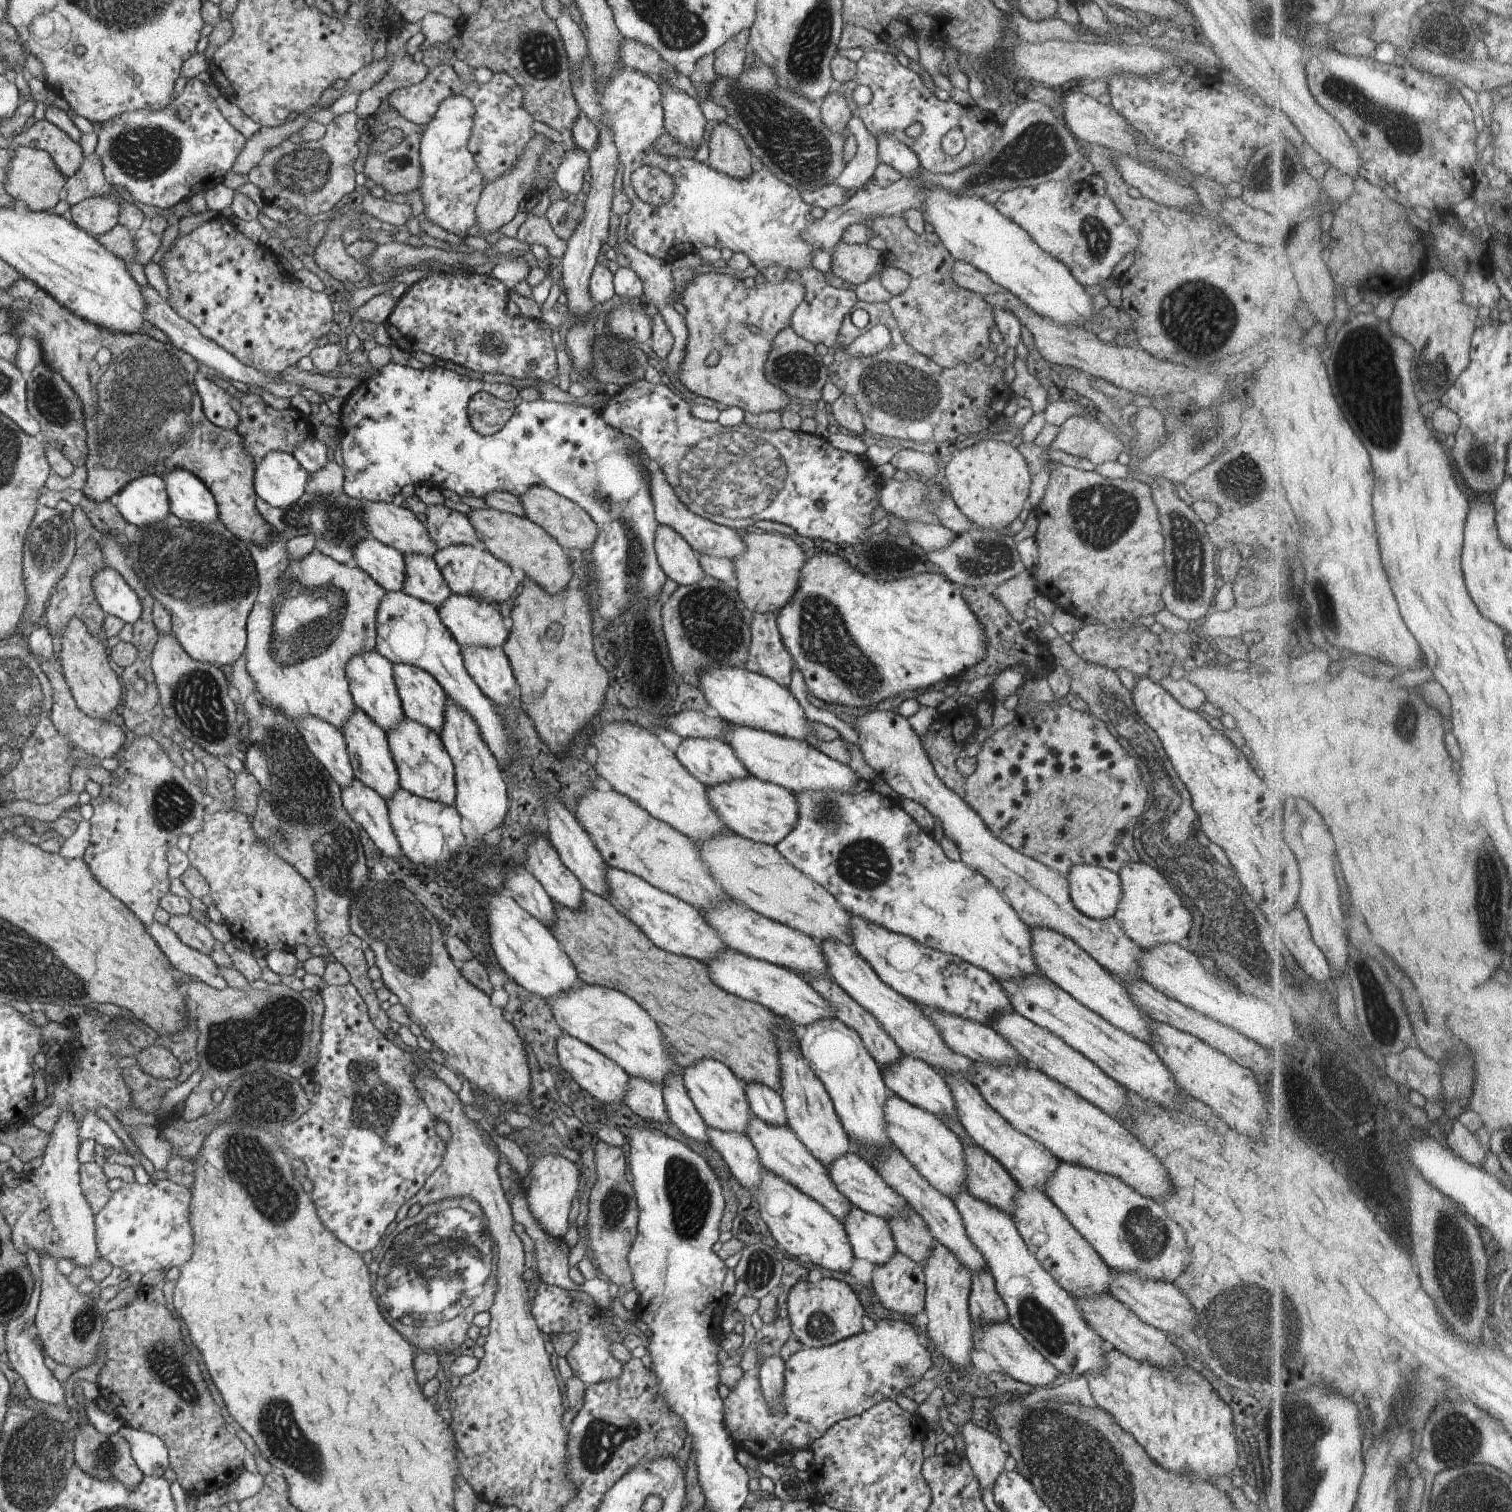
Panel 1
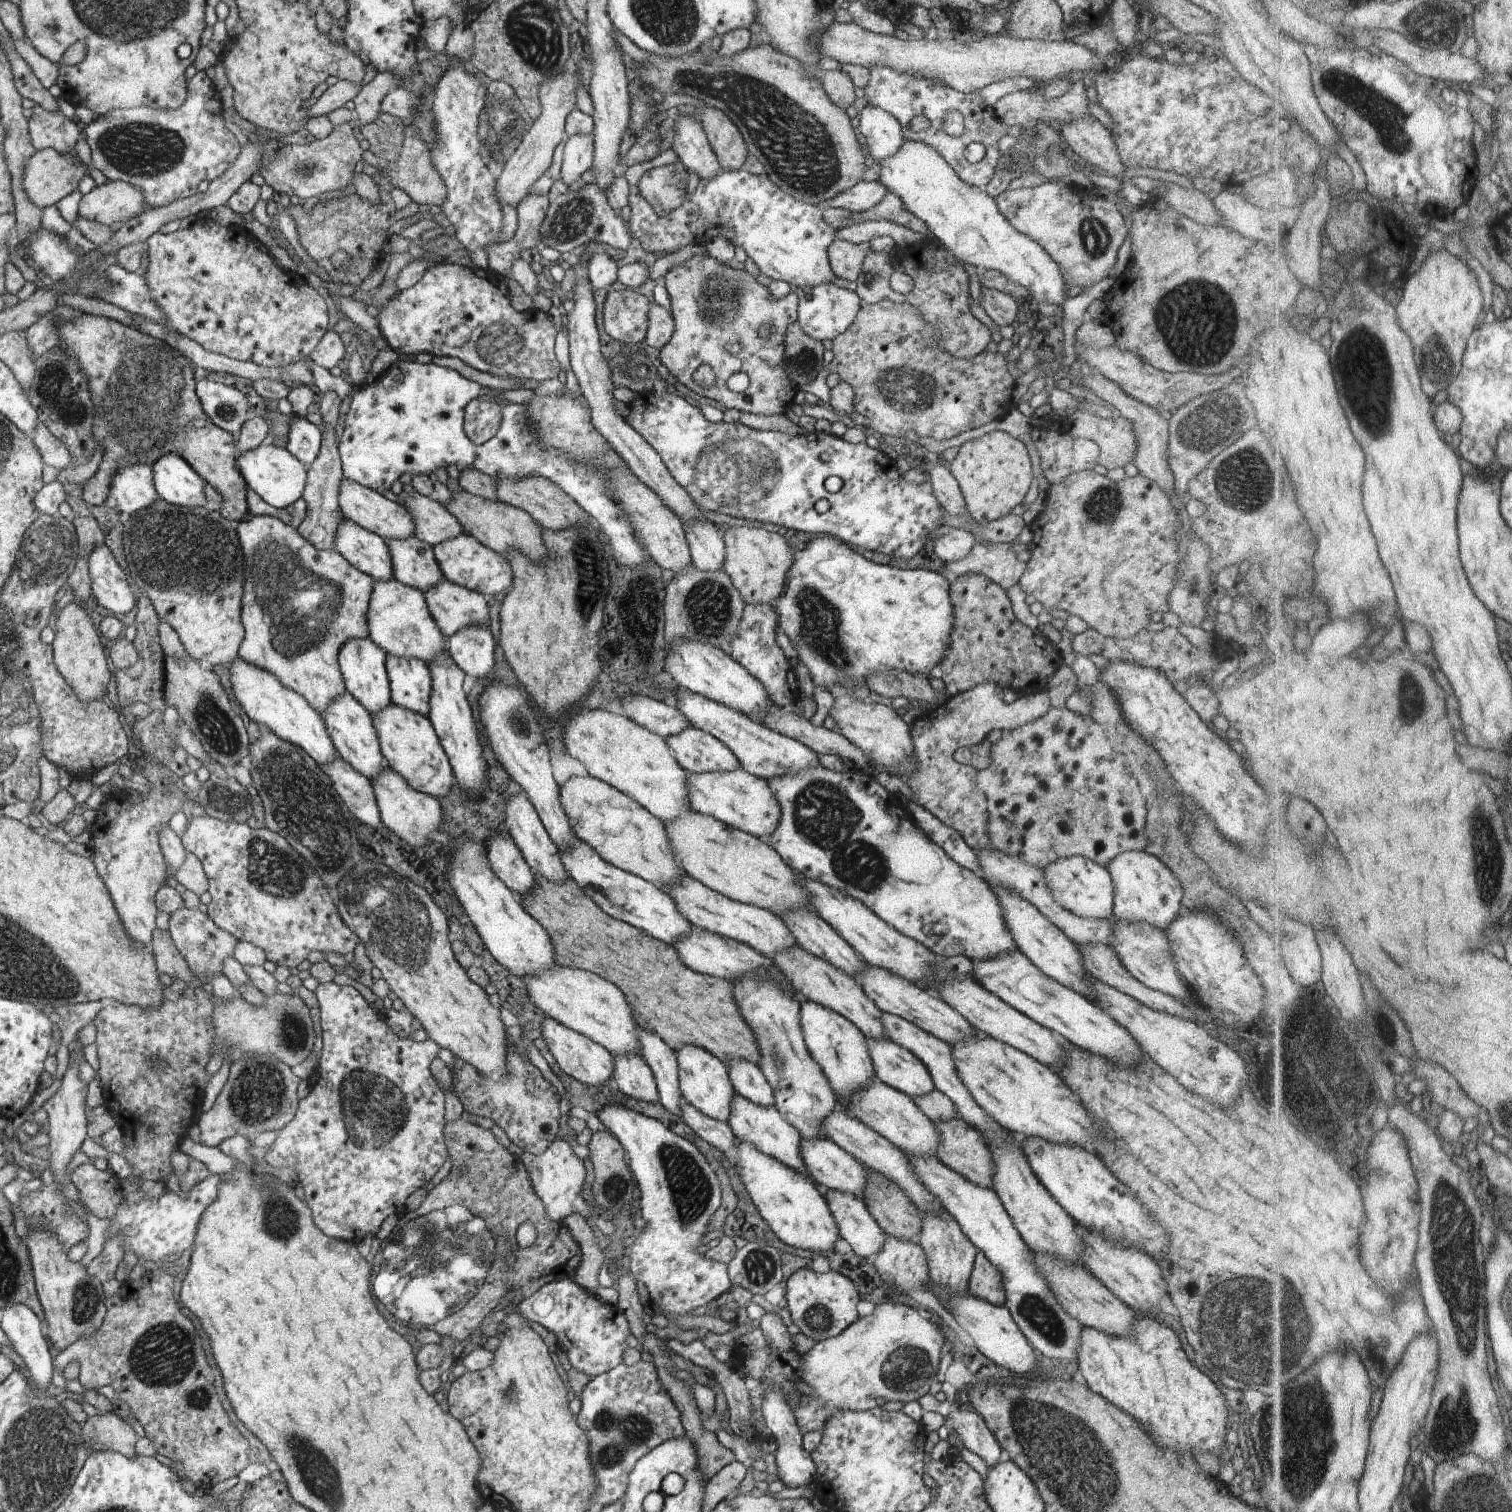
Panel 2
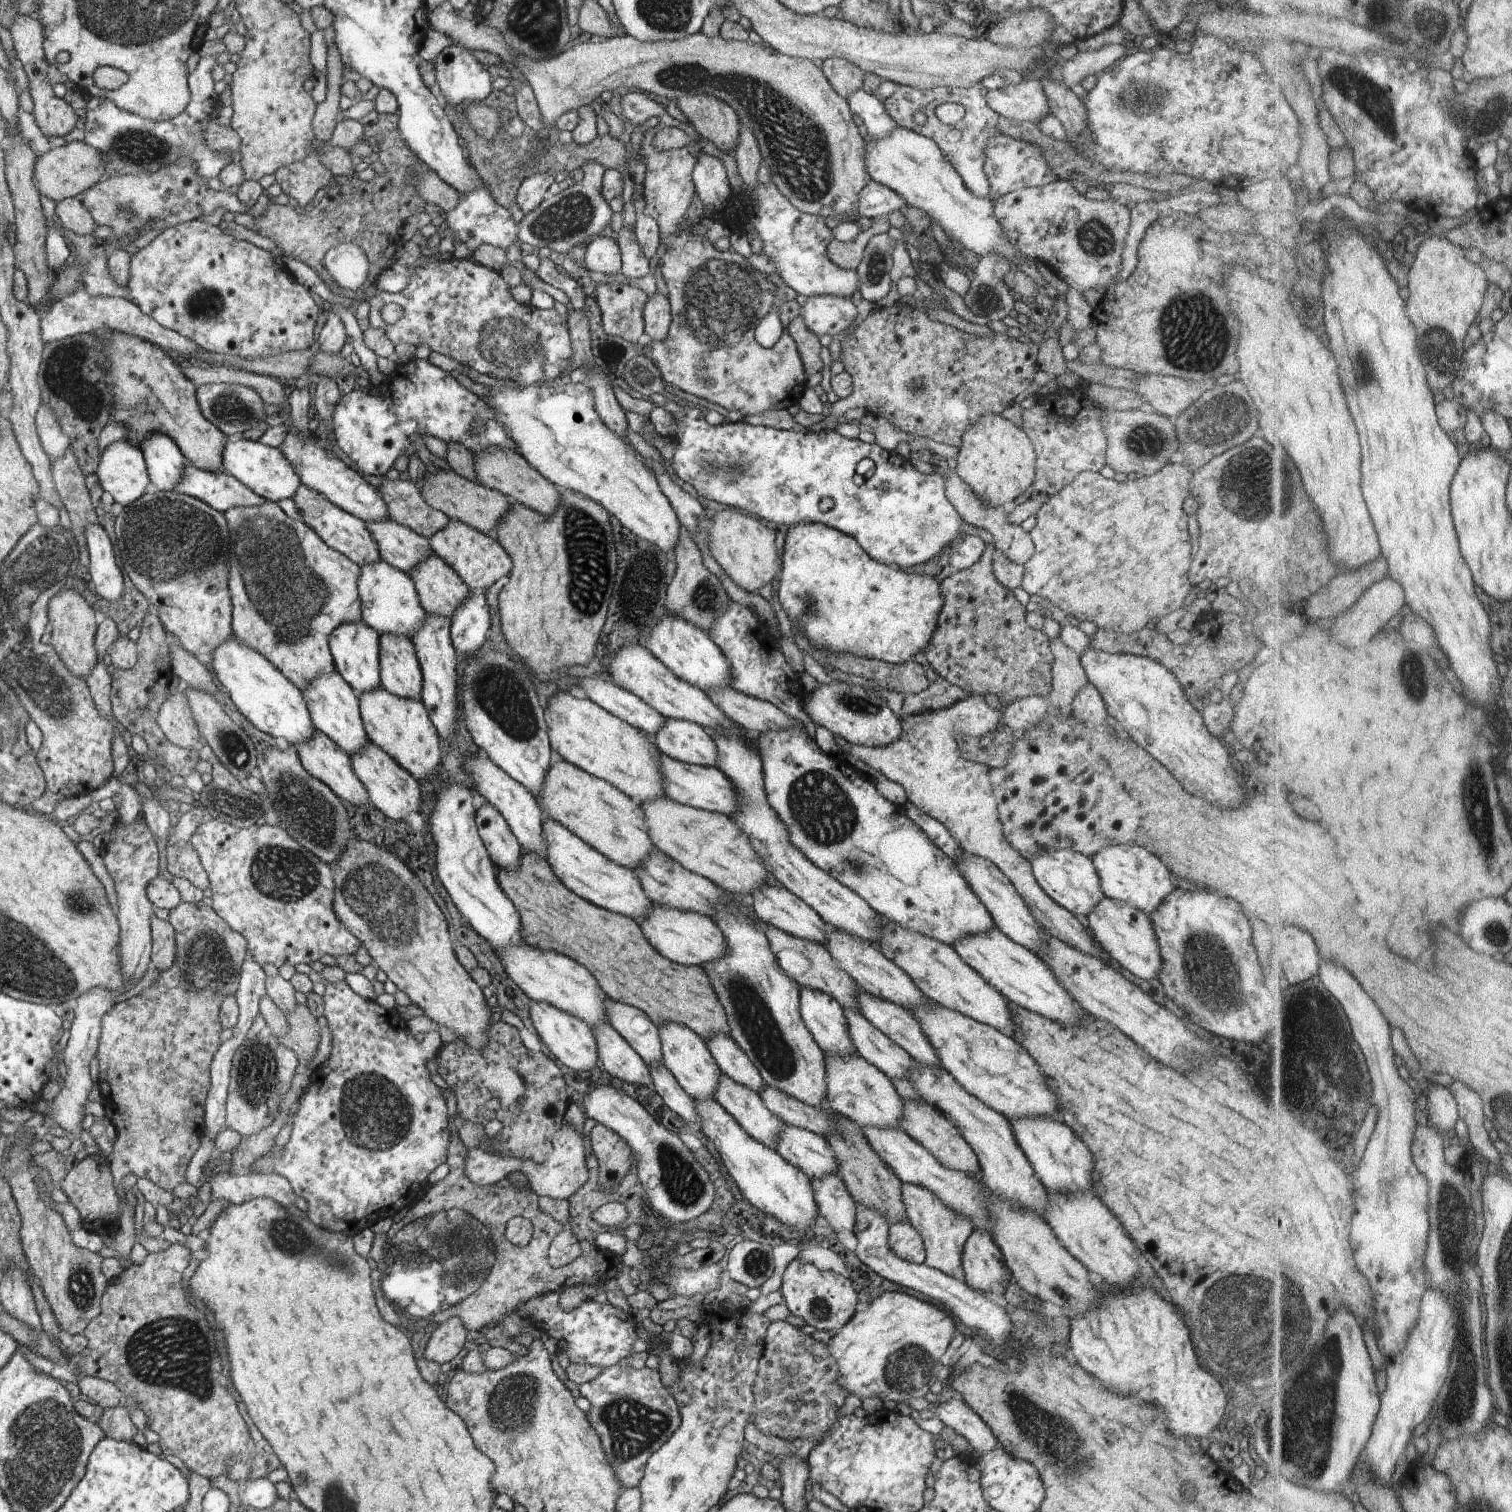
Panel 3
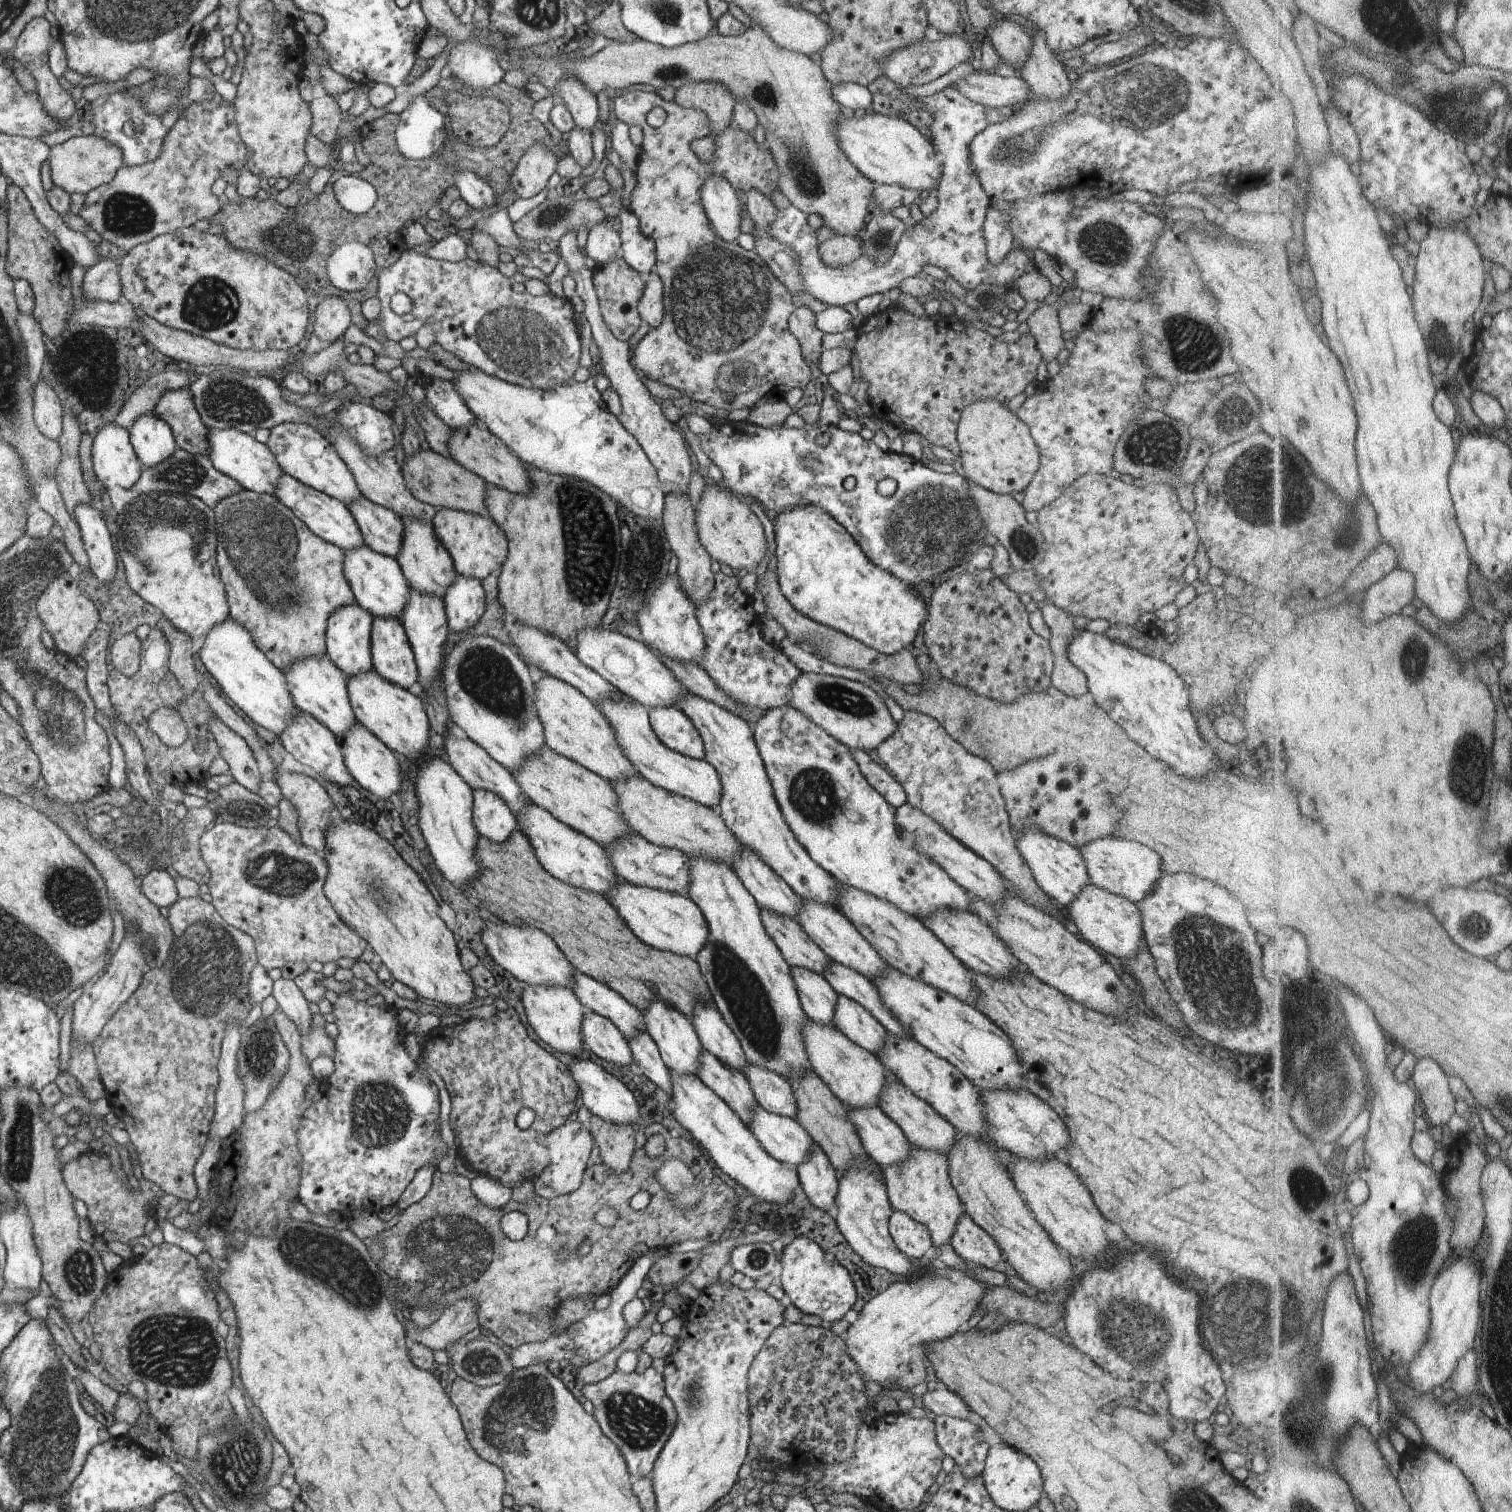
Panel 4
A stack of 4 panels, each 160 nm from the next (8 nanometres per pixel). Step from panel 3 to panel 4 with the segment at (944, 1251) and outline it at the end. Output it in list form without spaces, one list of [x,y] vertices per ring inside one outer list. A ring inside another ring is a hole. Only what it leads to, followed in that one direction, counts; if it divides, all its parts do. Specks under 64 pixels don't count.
[[[912,1144],[909,1150],[906,1160],[883,1168],[882,1177],[890,1204],[894,1211],[905,1212],[914,1220],[924,1223],[930,1231],[933,1246],[949,1243],[957,1220],[966,1212],[951,1183],[947,1156]]]

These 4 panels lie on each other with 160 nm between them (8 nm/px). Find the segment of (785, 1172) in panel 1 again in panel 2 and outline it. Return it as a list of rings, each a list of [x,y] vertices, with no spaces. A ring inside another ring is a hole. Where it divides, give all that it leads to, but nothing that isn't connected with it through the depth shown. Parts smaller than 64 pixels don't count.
[[[735,1092],[731,1102],[730,1114],[726,1122],[733,1130],[736,1138],[742,1139],[750,1145],[754,1145],[760,1152],[777,1158],[786,1166],[796,1169],[801,1175],[809,1177],[799,1151],[801,1134],[798,1132],[798,1129],[794,1128],[793,1124],[790,1124],[786,1120],[785,1116],[775,1105],[767,1107],[755,1105],[746,1097]]]

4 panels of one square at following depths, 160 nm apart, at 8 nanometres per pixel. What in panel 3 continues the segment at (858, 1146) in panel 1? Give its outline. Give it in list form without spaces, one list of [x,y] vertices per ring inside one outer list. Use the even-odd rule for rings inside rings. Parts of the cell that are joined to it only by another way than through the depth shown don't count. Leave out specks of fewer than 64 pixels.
[[[801,987],[799,1009],[807,1030],[825,1056],[856,1055],[844,1008],[833,996],[821,990]]]

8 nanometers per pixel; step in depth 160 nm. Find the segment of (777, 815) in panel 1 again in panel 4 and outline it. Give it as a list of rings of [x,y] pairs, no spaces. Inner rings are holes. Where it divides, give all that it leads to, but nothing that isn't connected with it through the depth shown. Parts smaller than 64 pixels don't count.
[[[624,695],[619,699],[602,699],[596,706],[610,721],[619,747],[640,775],[669,793],[691,798],[710,808],[718,808],[723,789],[718,771],[705,758],[687,757],[662,744],[651,727],[649,711],[643,704]]]

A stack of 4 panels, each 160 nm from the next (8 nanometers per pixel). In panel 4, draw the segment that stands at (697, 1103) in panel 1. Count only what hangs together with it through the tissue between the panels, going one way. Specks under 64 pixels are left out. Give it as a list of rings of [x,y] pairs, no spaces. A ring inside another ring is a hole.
[[[654,999],[647,1004],[647,1007],[640,1011],[645,1024],[645,1031],[656,1043],[660,1056],[668,1070],[679,1073],[690,1073],[697,1076],[701,1052],[704,1050],[691,1018],[680,1012],[677,1008],[671,1007],[662,999]]]

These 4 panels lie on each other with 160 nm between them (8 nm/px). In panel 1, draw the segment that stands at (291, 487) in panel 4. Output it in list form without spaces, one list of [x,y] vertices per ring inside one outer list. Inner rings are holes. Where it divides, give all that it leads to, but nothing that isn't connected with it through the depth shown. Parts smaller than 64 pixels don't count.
[[[370,535],[354,548],[354,558],[358,567],[369,573],[386,591],[398,592],[405,587],[405,556],[398,549],[382,544]]]

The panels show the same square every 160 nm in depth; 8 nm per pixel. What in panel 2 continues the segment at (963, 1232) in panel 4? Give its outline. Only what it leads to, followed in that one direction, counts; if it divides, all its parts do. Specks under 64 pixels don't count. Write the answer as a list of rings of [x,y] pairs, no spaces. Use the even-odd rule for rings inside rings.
[[[982,1251],[976,1253],[968,1290],[974,1296],[983,1298],[992,1304],[1005,1304],[1002,1273],[986,1258]]]

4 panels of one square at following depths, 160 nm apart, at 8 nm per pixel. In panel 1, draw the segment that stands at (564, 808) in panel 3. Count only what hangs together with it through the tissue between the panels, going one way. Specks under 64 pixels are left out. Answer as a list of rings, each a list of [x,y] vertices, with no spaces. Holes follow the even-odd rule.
[[[592,788],[580,798],[578,808],[576,808],[575,818],[591,837],[594,846],[598,848],[598,852],[602,854],[602,858],[606,860],[608,866],[642,877],[642,880],[645,880],[648,884],[668,894],[674,895],[676,898],[700,910],[714,906],[719,902],[732,899],[712,878],[708,867],[701,861],[699,852],[696,850],[694,843],[669,824],[654,818],[647,810],[644,810],[639,804],[636,804],[629,796],[624,796],[614,790],[600,792],[600,790]]]

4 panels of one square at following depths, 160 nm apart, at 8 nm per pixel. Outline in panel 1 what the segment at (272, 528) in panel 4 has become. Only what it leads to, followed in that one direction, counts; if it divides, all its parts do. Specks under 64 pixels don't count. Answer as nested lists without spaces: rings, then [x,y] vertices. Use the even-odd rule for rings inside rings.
[[[274,531],[266,546],[248,545],[257,565],[262,592],[249,616],[246,669],[259,696],[286,717],[300,720],[314,716],[341,729],[357,707],[346,678],[346,664],[356,654],[375,651],[378,608],[386,590],[364,569],[350,568],[320,552],[313,551],[302,560],[292,562],[288,560],[286,542]]]

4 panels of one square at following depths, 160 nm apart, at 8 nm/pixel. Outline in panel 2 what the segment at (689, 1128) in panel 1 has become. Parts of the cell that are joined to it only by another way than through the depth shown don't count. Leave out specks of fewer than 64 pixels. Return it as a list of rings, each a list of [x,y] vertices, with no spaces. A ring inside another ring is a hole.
[[[644,1026],[637,1028],[639,1054],[645,1060],[645,1063],[652,1069],[656,1084],[658,1087],[659,1102],[670,1112],[681,1117],[681,1090],[679,1087],[678,1063],[675,1052],[660,1038],[657,1032],[652,1032]]]

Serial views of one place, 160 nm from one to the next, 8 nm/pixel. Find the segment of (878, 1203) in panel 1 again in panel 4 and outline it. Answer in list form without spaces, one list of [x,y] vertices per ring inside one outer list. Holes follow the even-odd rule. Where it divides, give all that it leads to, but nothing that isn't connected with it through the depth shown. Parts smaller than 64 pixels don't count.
[[[756,1105],[746,1126],[761,1147],[778,1162],[798,1166],[811,1151],[814,1140],[795,1119]]]

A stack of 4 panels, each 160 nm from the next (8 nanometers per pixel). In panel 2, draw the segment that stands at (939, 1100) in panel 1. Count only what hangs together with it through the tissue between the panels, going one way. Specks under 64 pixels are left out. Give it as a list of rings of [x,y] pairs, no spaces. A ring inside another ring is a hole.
[[[867,1039],[875,1076],[910,1098],[932,1093],[932,1077],[924,1063],[913,1052],[893,1040]]]

